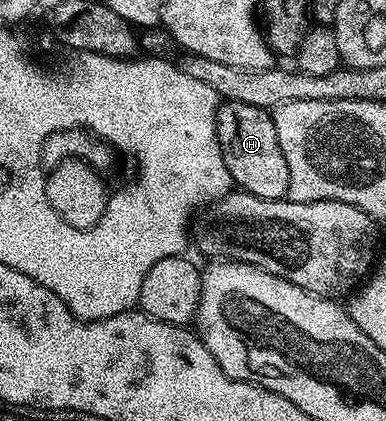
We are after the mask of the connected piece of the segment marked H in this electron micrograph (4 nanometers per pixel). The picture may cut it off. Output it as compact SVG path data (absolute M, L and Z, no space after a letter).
M223 101L215 116L217 139L225 167L229 167L232 182L242 192L252 193L266 201L281 201L287 196L289 167L285 155L281 155L281 143L277 143L275 118L261 107L249 107L249 103Z

